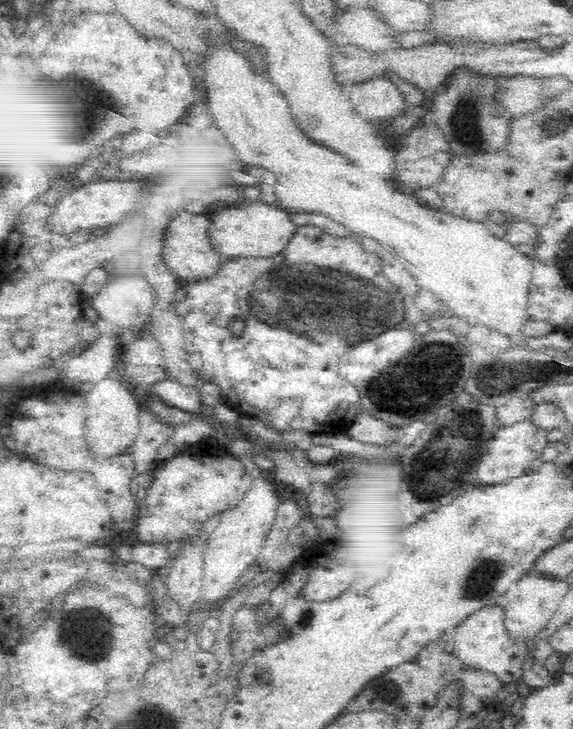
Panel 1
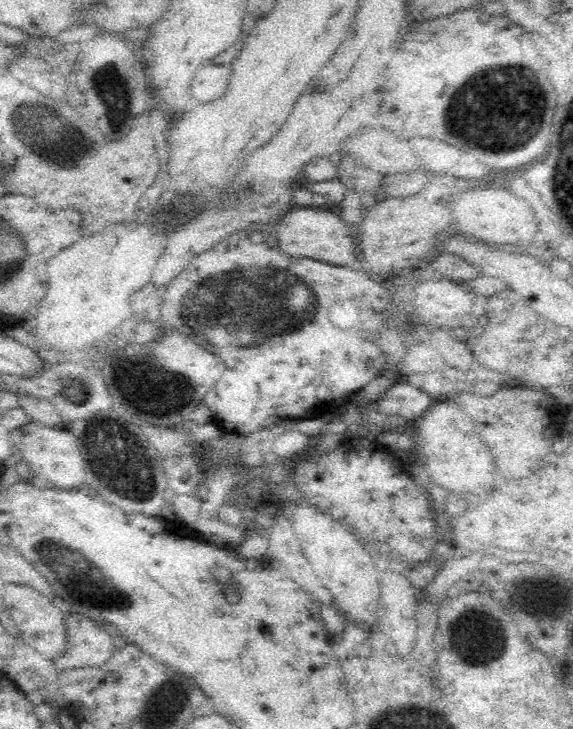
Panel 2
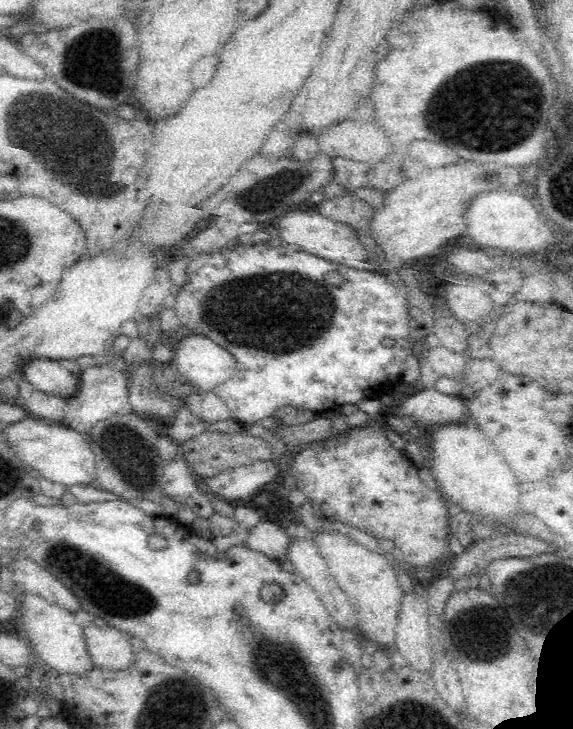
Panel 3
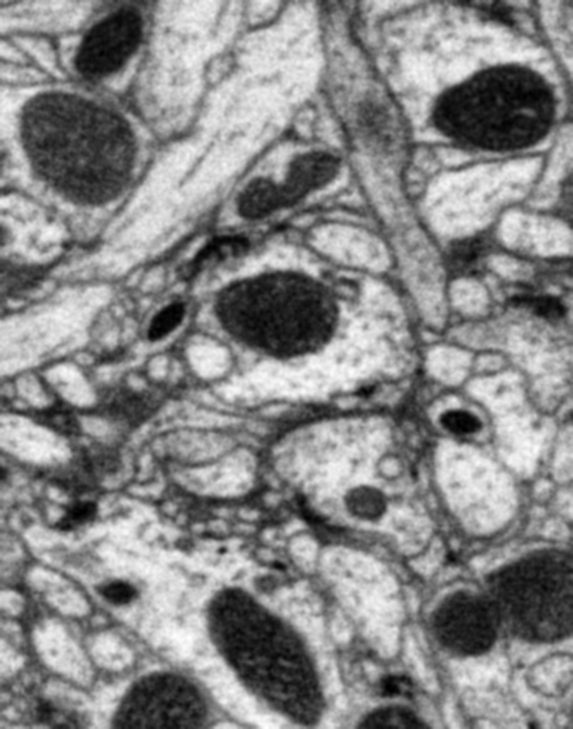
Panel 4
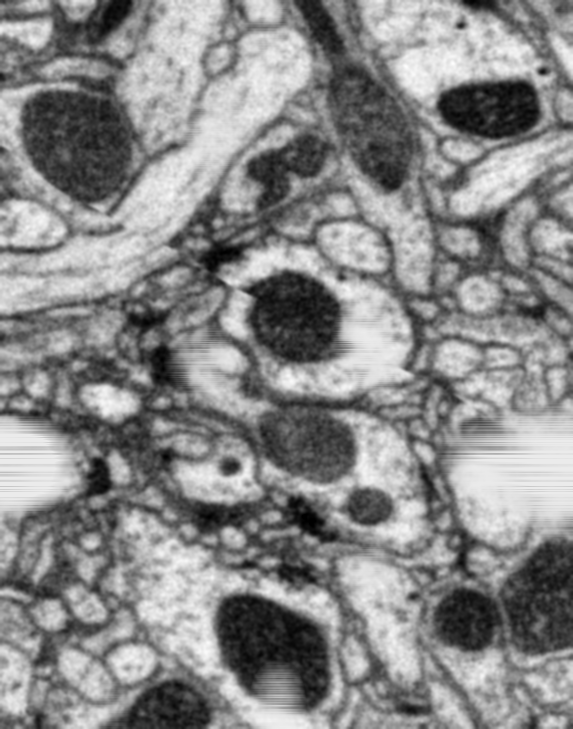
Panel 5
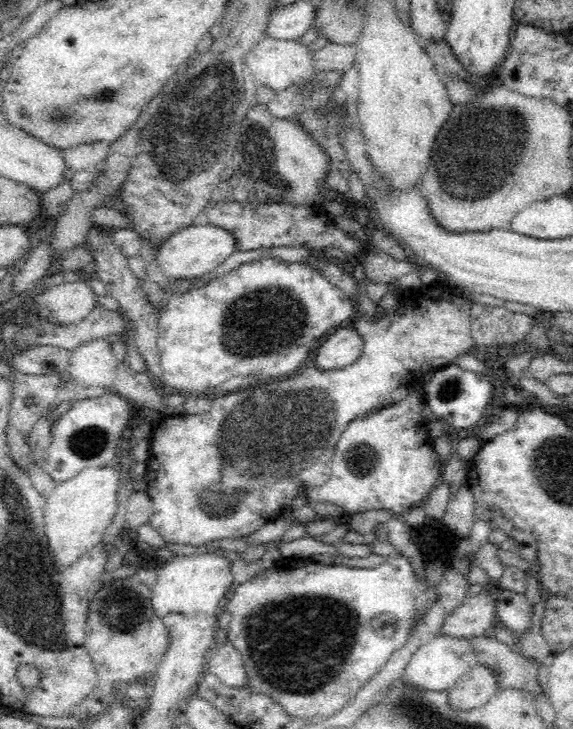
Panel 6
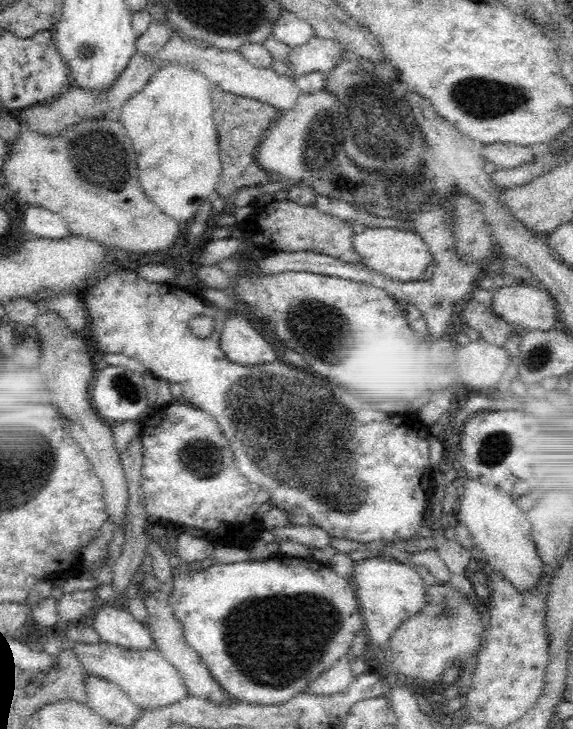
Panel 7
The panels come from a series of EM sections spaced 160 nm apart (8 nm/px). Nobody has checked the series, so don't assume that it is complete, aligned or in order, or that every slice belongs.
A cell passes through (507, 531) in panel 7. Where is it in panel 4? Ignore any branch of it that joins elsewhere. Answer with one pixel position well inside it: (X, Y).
(484, 498)

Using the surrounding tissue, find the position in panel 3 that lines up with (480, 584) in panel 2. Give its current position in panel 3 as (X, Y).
(489, 587)

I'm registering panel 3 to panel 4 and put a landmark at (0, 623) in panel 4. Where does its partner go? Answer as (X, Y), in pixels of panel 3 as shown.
(9, 626)

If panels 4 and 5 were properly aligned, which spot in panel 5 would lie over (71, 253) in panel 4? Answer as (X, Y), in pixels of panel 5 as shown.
(79, 257)

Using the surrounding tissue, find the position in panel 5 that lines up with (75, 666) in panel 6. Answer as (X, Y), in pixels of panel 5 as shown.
(505, 670)

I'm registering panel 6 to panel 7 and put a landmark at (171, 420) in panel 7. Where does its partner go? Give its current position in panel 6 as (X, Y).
(401, 420)

